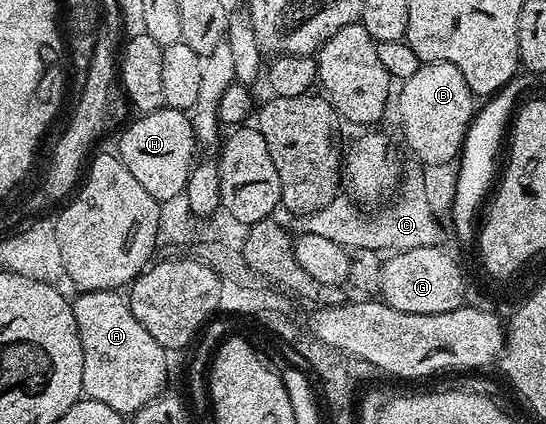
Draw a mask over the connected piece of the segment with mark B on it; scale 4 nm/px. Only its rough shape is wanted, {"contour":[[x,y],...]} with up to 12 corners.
{"contour":[[426,62],[403,79],[400,130],[428,166],[455,163],[474,117],[466,76]]}

